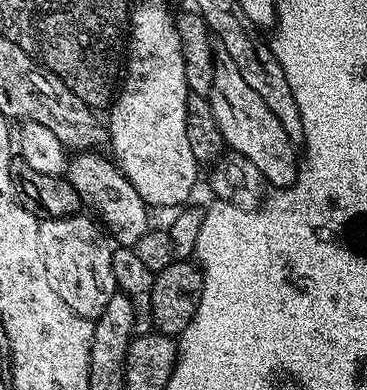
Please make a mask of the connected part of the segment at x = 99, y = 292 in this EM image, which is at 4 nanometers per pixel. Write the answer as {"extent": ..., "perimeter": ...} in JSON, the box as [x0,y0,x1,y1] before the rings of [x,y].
{"extent":[38,216,118,322],"perimeter":[[[91,216],[45,217],[38,227],[38,251],[46,263],[46,279],[54,287],[54,295],[74,311],[74,315],[95,322],[106,303],[118,292],[112,262],[113,242]]]}

